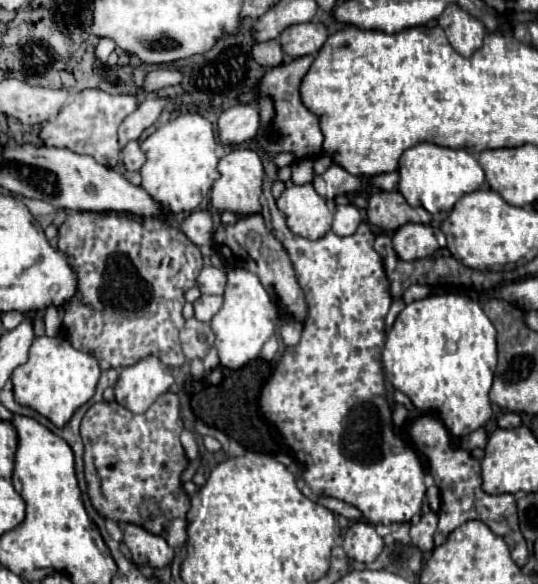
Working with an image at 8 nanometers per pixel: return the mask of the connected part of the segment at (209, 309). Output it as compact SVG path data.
M202 295L198 301L194 301L194 311L196 319L200 321L210 321L222 307L224 297L222 295Z

